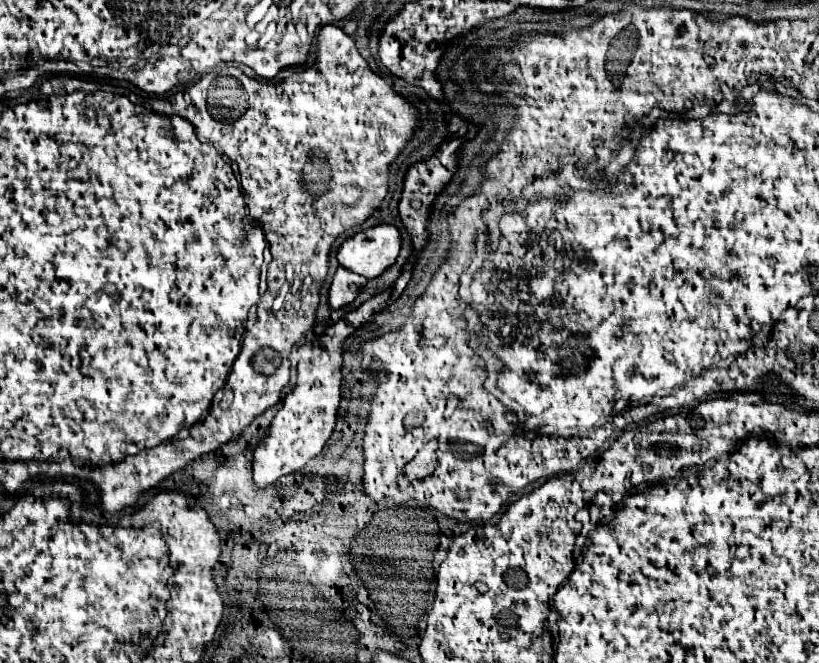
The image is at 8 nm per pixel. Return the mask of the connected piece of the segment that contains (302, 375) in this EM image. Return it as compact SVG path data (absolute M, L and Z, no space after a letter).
M340 319L336 325L326 327L324 333L314 341L298 347L290 359L296 361L296 387L290 395L286 395L282 409L270 423L268 437L258 445L254 453L254 483L258 487L270 487L276 479L296 473L302 469L312 457L316 457L328 437L334 431L338 409L340 409L340 391L342 391L342 353L344 339L354 333L346 319Z

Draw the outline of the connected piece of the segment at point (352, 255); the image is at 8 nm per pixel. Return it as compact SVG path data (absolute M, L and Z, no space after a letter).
M378 225L344 241L338 251L338 261L348 271L374 279L396 263L400 247L400 231L394 225Z

